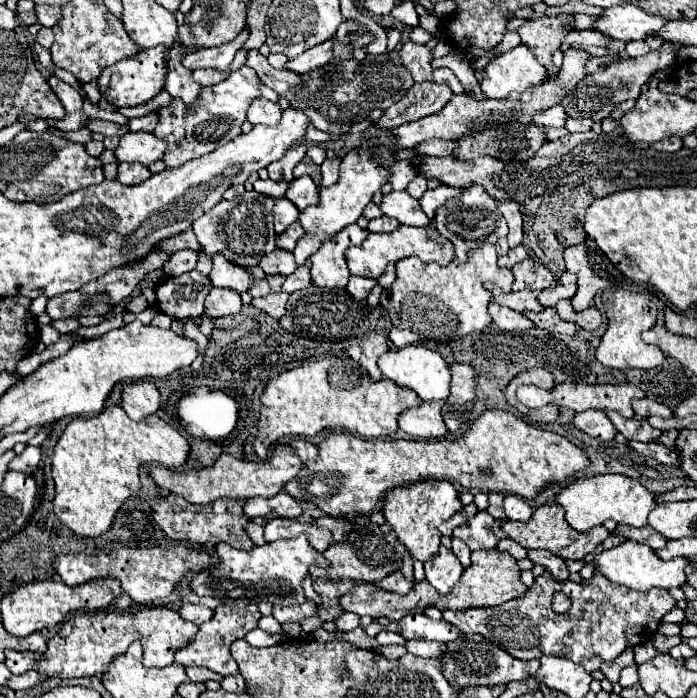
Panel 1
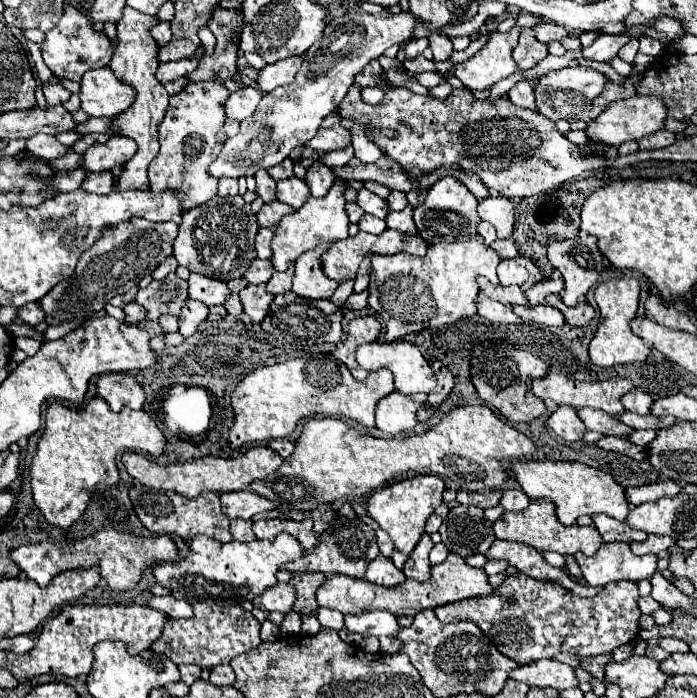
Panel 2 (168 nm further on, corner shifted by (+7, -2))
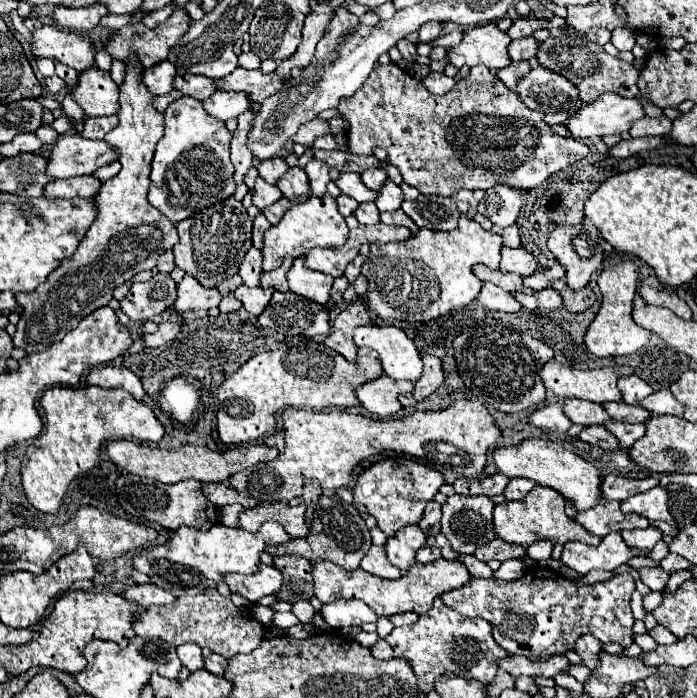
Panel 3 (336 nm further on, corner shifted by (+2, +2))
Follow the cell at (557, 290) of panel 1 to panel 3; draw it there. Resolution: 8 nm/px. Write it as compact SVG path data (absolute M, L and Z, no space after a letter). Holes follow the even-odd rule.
M557 264L557 266L553 266L553 268L545 268L545 270L541 270L541 272L535 272L535 274L527 276L527 278L523 278L523 284L525 284L527 288L539 292L539 290L551 286L551 282L557 280L557 278L563 278L563 266L561 266L561 264Z

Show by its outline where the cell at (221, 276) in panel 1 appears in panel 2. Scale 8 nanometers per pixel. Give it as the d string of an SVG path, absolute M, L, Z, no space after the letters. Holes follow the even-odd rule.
M190 274L188 298L202 302L206 306L214 306L214 304L224 304L230 298L230 290L228 290L226 282L212 280L202 274Z

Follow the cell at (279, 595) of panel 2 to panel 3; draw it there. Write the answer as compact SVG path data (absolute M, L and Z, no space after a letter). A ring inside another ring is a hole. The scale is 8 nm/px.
M261 566L257 574L243 576L243 574L229 574L225 584L231 592L247 598L249 602L259 602L267 594L277 594L283 586L283 574L275 566Z

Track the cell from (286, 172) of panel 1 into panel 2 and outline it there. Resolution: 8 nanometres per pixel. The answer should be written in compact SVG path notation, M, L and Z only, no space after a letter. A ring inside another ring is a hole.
M260 170L260 174L254 174L256 178L256 194L264 200L264 204L270 204L276 200L276 182L268 176L266 170Z

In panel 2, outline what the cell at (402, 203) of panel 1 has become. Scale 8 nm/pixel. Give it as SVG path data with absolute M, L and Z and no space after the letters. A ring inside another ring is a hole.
M360 188L360 190L358 190L356 204L358 204L364 212L368 212L368 214L372 214L372 216L376 216L376 218L386 218L386 214L388 214L388 204L386 204L386 200L378 198L376 194L368 192L366 188Z

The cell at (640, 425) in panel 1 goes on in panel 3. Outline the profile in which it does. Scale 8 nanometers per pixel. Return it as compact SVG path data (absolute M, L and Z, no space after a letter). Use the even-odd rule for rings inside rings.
M565 400L563 410L573 424L593 426L593 424L605 424L609 420L609 414L605 412L605 408L589 400Z

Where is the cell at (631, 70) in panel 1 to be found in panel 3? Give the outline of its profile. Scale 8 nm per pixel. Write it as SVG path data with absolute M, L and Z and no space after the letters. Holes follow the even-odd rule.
M539 64L533 66L533 70L523 80L519 80L517 94L525 106L545 114L565 112L573 116L583 106L579 100L579 86L575 82L561 74L553 74L553 70Z

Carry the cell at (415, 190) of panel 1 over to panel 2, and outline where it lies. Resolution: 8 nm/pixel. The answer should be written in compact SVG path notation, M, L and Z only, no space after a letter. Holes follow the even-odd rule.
M394 190L394 192L386 198L386 202L388 202L388 208L390 208L390 210L404 210L404 208L408 206L408 200L406 200L404 192L398 192L398 190Z

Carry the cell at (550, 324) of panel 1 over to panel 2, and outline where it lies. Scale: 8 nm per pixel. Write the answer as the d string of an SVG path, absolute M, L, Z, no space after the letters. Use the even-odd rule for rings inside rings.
M546 302L538 304L538 306L512 306L512 308L520 318L530 320L534 324L544 324L544 326L562 326L564 324L562 312L548 306Z

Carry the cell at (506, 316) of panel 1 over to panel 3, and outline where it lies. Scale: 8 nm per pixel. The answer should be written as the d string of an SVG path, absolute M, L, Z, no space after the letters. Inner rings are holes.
M487 282L483 284L481 292L479 292L479 302L489 308L489 310L501 310L501 312L519 312L521 304L505 290L501 290L499 286Z

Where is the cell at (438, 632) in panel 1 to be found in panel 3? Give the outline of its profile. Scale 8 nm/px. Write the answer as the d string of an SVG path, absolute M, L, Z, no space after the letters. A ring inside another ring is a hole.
M337 600L333 604L325 604L321 616L335 630L379 620L379 614L369 606L365 606L365 602L361 600Z

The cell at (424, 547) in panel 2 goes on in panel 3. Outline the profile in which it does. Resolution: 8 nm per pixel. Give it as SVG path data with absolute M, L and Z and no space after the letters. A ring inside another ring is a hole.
M405 526L401 534L395 534L387 542L387 558L401 570L401 574L409 572L409 568L417 562L417 550L427 542L427 534L419 526Z

